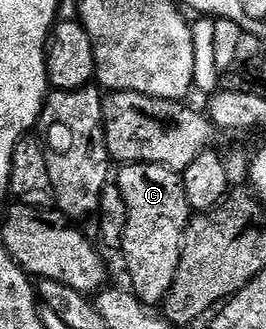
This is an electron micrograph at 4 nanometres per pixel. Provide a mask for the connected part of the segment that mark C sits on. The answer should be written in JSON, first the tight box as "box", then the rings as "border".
{"box":[116,163,192,307],"border":[[[132,163],[122,165],[116,173],[116,184],[128,207],[126,226],[122,232],[120,250],[126,260],[129,288],[134,296],[149,307],[163,304],[176,279],[182,258],[182,240],[186,226],[192,220],[192,210],[181,176],[163,165]]]}

